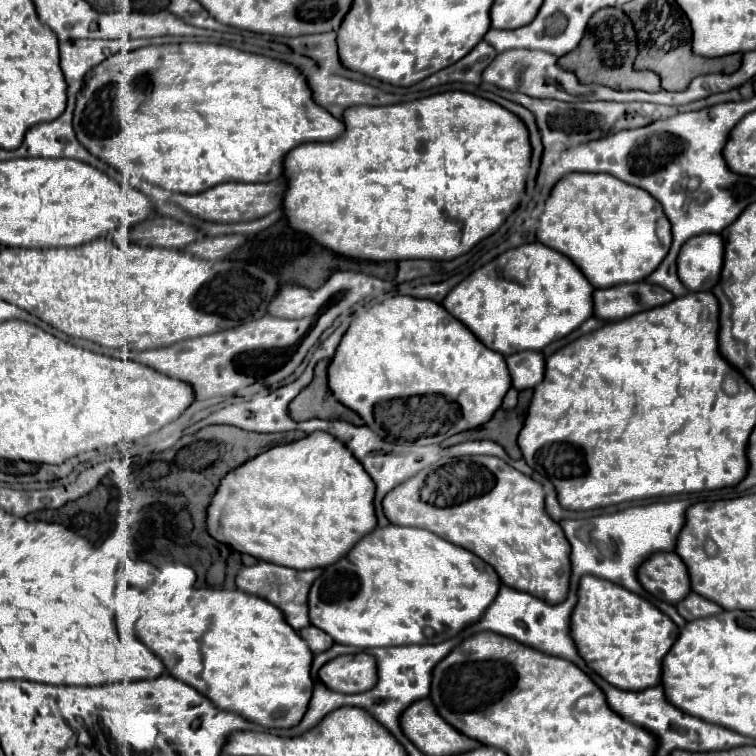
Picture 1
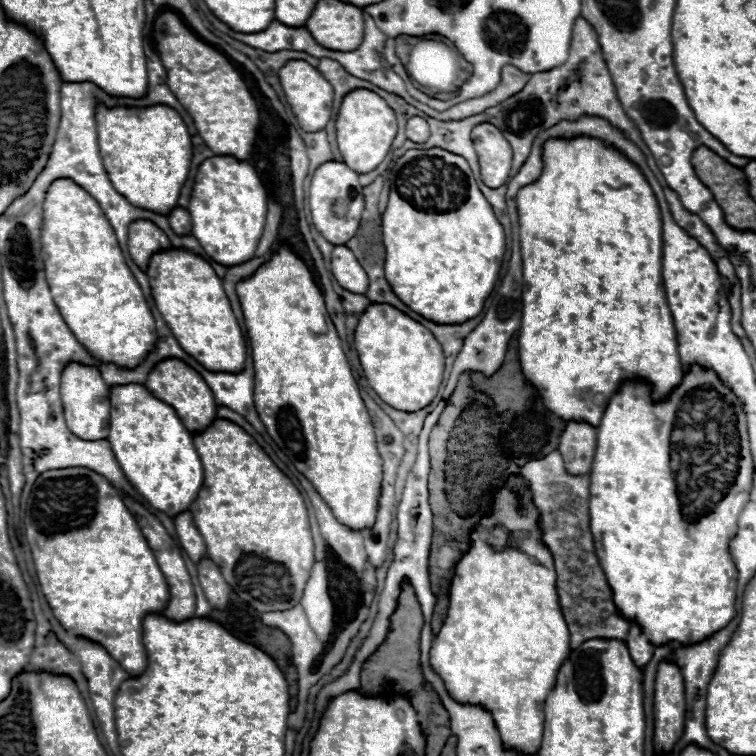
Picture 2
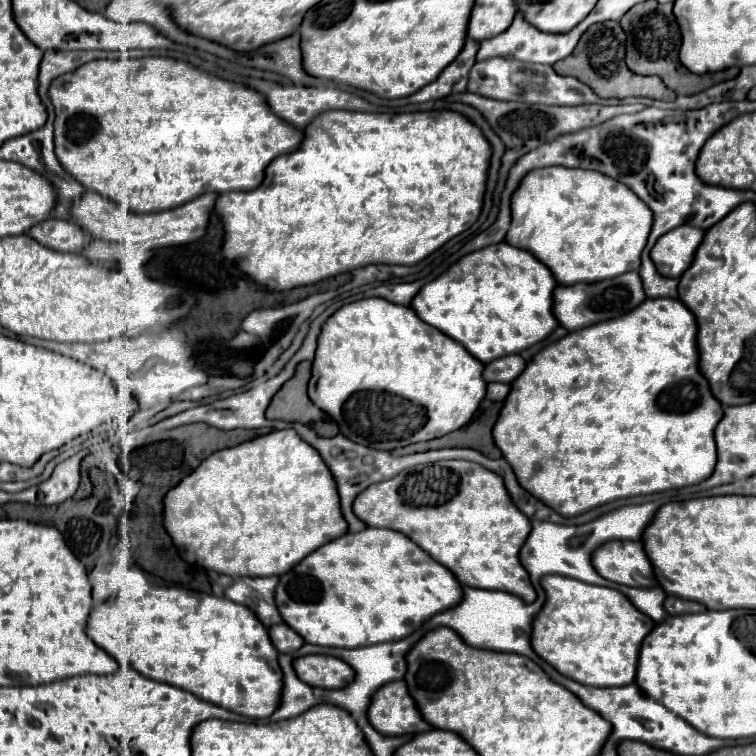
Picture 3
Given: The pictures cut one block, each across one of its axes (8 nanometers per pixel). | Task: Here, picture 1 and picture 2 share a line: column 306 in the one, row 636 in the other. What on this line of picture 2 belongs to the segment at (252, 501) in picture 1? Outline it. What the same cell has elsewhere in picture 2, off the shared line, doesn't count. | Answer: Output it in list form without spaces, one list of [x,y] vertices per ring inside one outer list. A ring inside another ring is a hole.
[[[522,474],[508,476],[500,488],[504,496],[494,494],[494,510],[490,516],[482,516],[480,524],[470,532],[470,548],[454,566],[454,578],[450,584],[450,604],[446,620],[436,634],[430,648],[430,664],[440,672],[446,688],[458,700],[468,704],[484,704],[492,708],[496,726],[506,748],[532,754],[540,748],[540,736],[544,728],[544,696],[556,680],[556,668],[560,660],[570,652],[570,632],[562,616],[556,592],[556,572],[550,550],[542,544],[542,532],[538,526],[540,512],[532,500]]]

